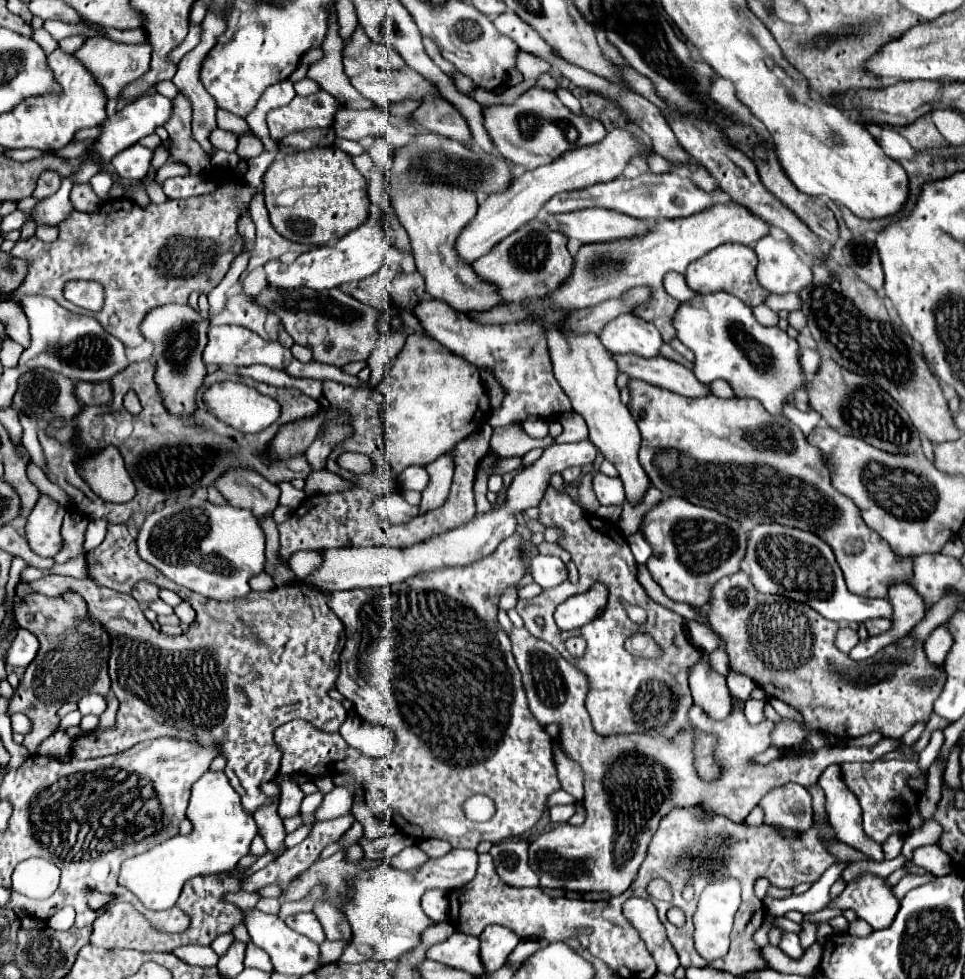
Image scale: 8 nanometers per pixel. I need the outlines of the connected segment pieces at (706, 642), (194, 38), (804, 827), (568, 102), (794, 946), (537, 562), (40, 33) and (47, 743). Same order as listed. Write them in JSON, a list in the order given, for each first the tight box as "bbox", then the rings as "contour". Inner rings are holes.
[{"bbox":[686,621,718,653],"contour":[[[686,621],[686,631],[690,633],[692,643],[694,643],[694,645],[696,645],[700,651],[710,653],[712,649],[718,649],[718,637],[714,637],[716,633],[712,633],[710,629],[706,629],[704,625]]]},{"bbox":[170,25,200,63],"contour":[[[190,25],[190,33],[188,33],[186,39],[182,41],[182,45],[178,45],[178,49],[170,53],[170,61],[180,63],[180,59],[182,59],[188,51],[192,51],[192,49],[198,45],[198,41],[200,41],[200,25]]]},{"bbox":[758,783,814,833],"contour":[[[786,783],[770,789],[758,807],[764,811],[764,825],[780,831],[806,833],[814,823],[812,797],[798,783]]]},{"bbox":[556,89,582,115],"contour":[[[558,89],[556,95],[560,97],[560,101],[574,113],[574,115],[582,115],[582,109],[580,109],[580,101],[568,91],[568,89]]]},{"bbox":[780,931,802,959],"contour":[[[784,931],[784,933],[782,933],[782,939],[780,939],[780,949],[782,949],[786,955],[794,957],[794,959],[798,959],[798,957],[802,955],[800,939],[798,939],[796,933],[788,933],[788,931]]]},{"bbox":[530,555,568,589],"contour":[[[534,555],[530,559],[530,575],[532,579],[542,587],[542,589],[550,589],[560,585],[562,581],[568,579],[566,573],[566,565],[562,563],[562,559],[558,557],[546,557],[546,555]]]},{"bbox":[32,28,59,55],"contour":[[[32,28],[32,30],[32,38],[44,49],[47,55],[49,55],[59,46],[58,42],[55,41],[44,28]]]},{"bbox":[38,731,72,759],"contour":[[[56,731],[54,735],[50,735],[48,739],[44,739],[38,747],[38,755],[42,757],[54,757],[54,759],[64,759],[70,757],[70,741],[72,737],[64,731]]]}]

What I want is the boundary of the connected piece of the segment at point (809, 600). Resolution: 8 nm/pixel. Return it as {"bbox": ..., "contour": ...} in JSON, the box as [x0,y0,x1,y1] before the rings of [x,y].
{"bbox":[742,523,892,623],"contour":[[[778,523],[756,525],[748,537],[746,555],[742,559],[742,571],[750,575],[750,581],[756,591],[786,595],[788,599],[806,603],[822,617],[836,623],[862,623],[874,617],[890,619],[892,615],[892,607],[886,599],[870,599],[850,593],[830,547],[808,531],[782,527]]]}

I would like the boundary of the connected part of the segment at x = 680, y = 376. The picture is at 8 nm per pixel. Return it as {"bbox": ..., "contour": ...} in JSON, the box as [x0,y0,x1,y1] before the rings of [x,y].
{"bbox":[612,355,710,397],"contour":[[[612,355],[612,357],[618,363],[618,371],[628,377],[642,379],[650,385],[670,389],[672,393],[684,397],[704,397],[710,393],[708,385],[698,383],[690,369],[666,357],[658,359],[642,359],[640,355]]]}

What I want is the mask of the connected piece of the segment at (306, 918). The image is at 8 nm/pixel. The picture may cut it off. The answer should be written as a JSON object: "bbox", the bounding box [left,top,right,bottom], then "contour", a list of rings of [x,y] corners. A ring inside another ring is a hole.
{"bbox":[284,913,326,945],"contour":[[[294,913],[294,915],[286,917],[284,921],[286,921],[286,925],[290,929],[306,935],[308,939],[316,941],[318,945],[324,943],[324,939],[326,939],[326,935],[322,931],[322,925],[320,925],[320,921],[318,921],[318,917],[314,913]]]}

